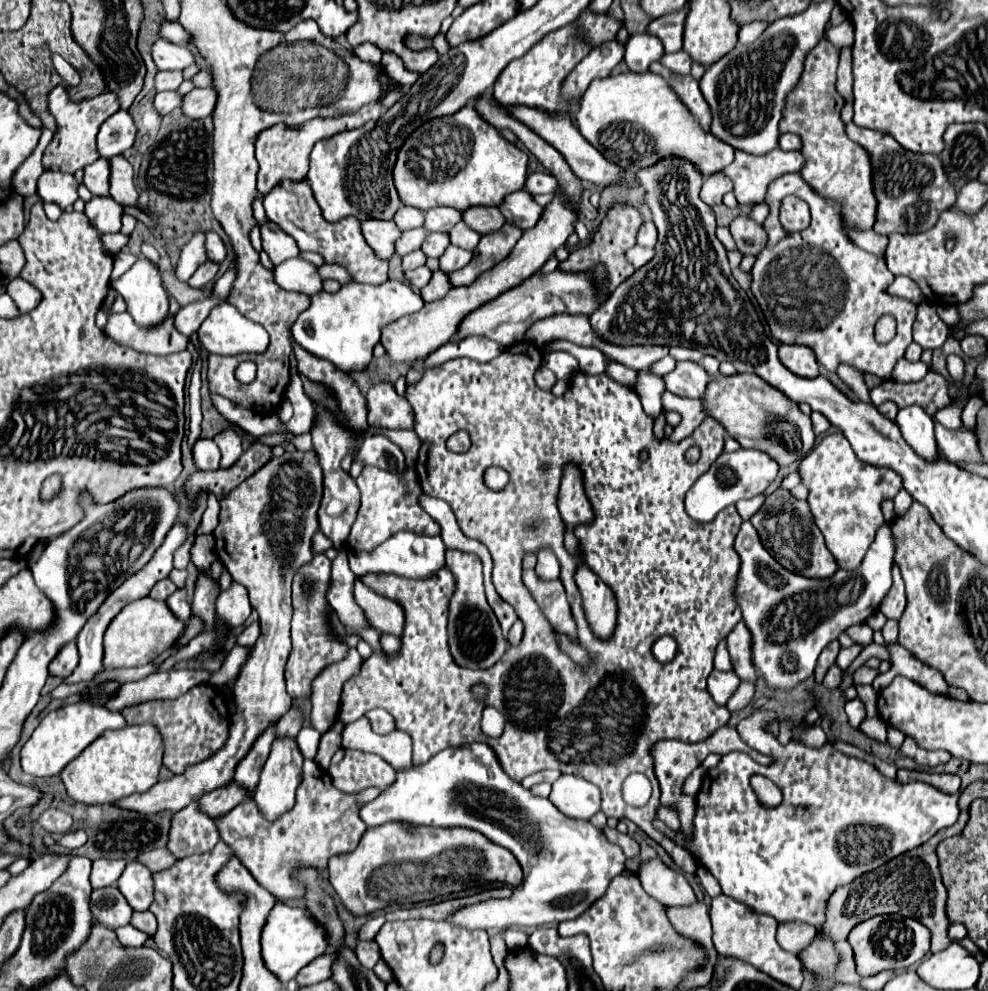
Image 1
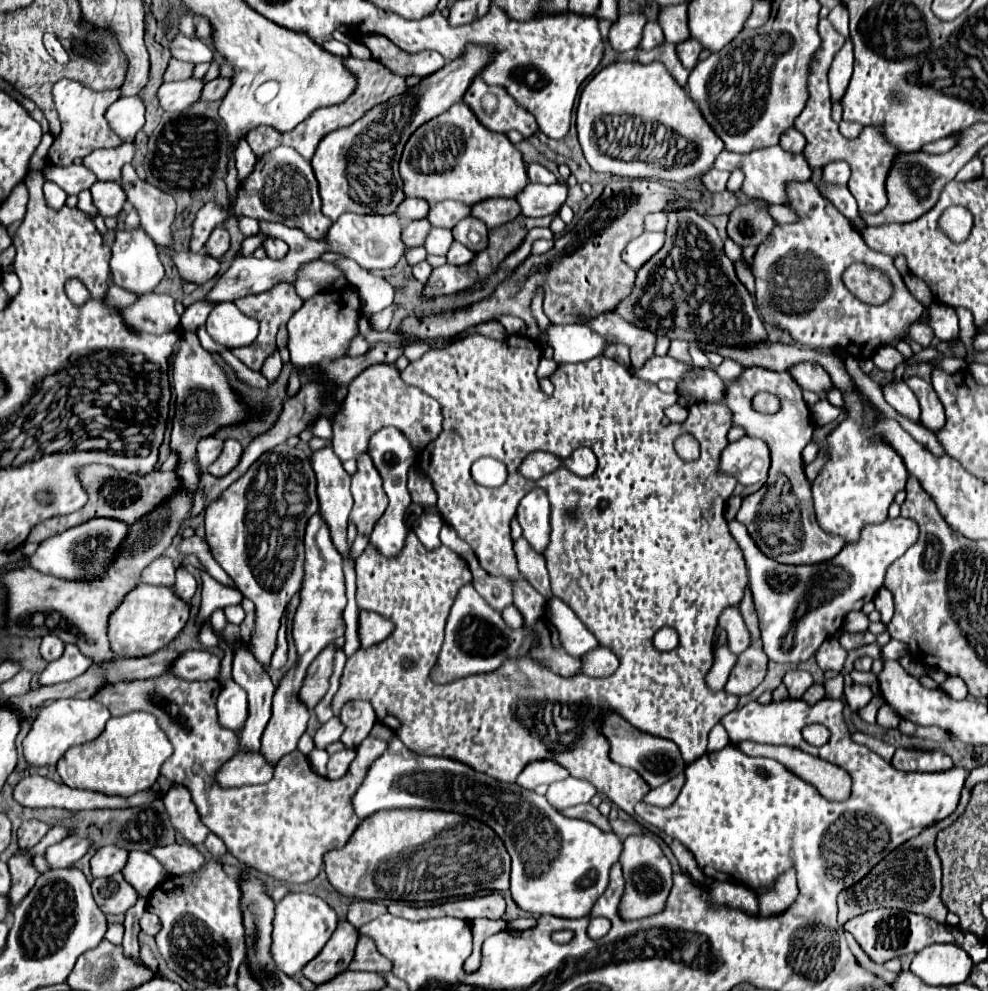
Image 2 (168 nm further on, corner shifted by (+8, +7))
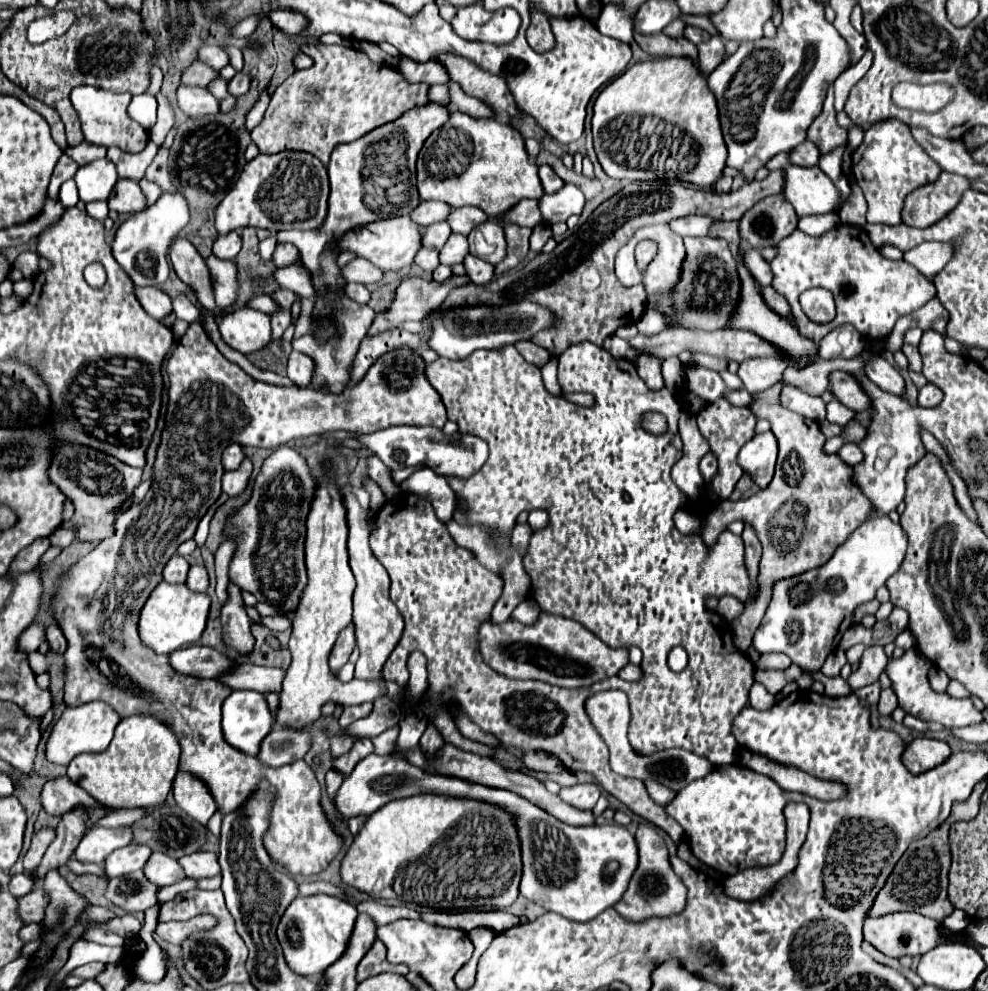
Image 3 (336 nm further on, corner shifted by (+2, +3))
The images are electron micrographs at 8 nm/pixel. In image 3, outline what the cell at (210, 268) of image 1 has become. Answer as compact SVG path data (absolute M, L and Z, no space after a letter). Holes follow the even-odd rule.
M211 255L211 257L207 257L207 265L209 265L211 277L213 277L217 305L221 305L221 309L233 307L233 303L237 301L237 287L239 287L235 261L223 261L223 259L217 259L215 255Z

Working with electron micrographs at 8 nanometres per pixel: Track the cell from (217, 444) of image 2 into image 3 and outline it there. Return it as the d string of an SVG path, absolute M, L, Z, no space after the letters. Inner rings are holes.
M239 443L229 445L229 447L225 449L225 453L223 453L223 465L225 465L227 471L237 469L243 459L245 459L245 453L243 453L243 447L241 447Z

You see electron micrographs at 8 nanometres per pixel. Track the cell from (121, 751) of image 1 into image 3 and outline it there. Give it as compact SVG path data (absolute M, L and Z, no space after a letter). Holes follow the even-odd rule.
M149 715L125 717L115 737L103 753L81 753L71 759L67 777L81 785L99 805L109 811L115 809L145 809L161 805L179 771L179 741L173 729Z

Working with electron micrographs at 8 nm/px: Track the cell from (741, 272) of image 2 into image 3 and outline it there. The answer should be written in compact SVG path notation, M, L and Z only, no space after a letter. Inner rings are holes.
M763 287L763 297L765 297L767 305L769 305L773 311L777 311L779 315L783 315L783 317L787 317L787 319L791 317L789 303L787 303L787 301L785 301L781 295L777 295L773 287Z

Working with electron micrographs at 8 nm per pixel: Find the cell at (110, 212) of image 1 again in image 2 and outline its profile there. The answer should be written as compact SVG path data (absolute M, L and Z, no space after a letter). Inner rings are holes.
M97 181L91 187L91 195L93 195L93 205L97 207L97 213L101 217L117 217L117 213L125 203L125 193L121 185L113 181L105 181L105 183Z

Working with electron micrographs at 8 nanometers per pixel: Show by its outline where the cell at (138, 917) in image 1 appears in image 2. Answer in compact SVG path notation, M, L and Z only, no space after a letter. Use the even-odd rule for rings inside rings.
M145 911L143 917L139 919L139 927L141 927L143 933L147 933L147 935L155 935L155 933L159 931L159 919L157 919L153 913Z

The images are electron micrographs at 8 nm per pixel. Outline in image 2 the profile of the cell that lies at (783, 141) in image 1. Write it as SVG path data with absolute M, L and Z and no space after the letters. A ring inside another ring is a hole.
M789 127L783 135L781 135L781 143L779 143L783 149L791 151L791 153L799 153L803 151L805 147L805 137L795 129L795 127Z

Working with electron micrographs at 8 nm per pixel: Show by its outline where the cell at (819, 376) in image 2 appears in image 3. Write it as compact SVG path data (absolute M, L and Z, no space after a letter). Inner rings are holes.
M833 371L829 381L833 395L851 411L865 411L871 407L871 397L863 391L861 383L851 373Z

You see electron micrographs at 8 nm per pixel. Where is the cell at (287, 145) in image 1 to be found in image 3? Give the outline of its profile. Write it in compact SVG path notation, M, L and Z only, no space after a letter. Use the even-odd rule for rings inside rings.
M303 43L299 47L301 53L313 59L309 69L301 69L289 75L271 95L271 99L285 99L285 103L271 101L263 121L251 131L251 139L259 145L261 153L279 153L287 149L307 151L315 155L323 165L329 163L329 155L339 143L351 143L369 131L399 119L405 111L431 103L427 97L429 83L409 83L399 69L391 65L373 63L363 51L345 47L345 45L323 45L323 43Z

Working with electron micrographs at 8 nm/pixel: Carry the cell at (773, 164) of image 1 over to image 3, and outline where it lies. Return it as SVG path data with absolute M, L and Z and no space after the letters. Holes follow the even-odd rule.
M787 165L783 193L799 217L837 213L841 207L839 189L819 167L801 169L797 165Z

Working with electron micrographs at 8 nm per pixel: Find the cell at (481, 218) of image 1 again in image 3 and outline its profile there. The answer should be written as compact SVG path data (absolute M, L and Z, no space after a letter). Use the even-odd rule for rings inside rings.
M533 199L519 201L519 205L509 209L503 217L505 217L505 221L513 221L515 225L531 227L531 229L543 221L541 211L539 211L539 201L533 201Z

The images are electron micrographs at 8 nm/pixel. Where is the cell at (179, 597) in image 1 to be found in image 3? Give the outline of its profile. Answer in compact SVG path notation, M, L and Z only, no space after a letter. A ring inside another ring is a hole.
M191 565L189 575L187 575L187 585L193 591L207 591L209 587L209 575L203 565Z

